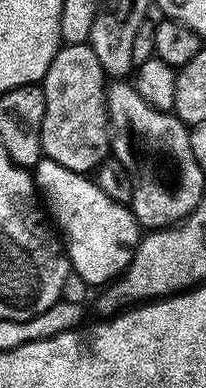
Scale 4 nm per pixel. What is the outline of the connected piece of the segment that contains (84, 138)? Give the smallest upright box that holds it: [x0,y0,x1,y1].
[42,44,110,174]

